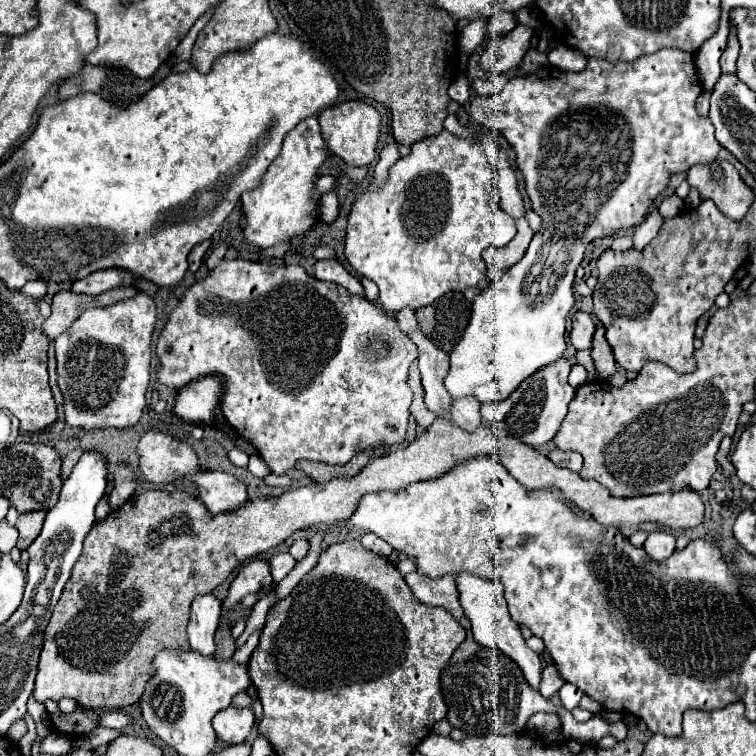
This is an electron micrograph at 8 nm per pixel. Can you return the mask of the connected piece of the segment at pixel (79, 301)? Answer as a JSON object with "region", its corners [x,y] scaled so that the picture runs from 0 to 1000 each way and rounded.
{"region":[[[156,381],[132,392],[114,392],[114,389],[98,389],[93,384],[82,384],[69,394],[69,415],[58,426],[58,442],[71,450],[79,439],[87,439],[103,418],[122,407],[122,405],[140,405],[148,399],[156,399],[161,394],[177,392],[183,384],[180,381]]]}

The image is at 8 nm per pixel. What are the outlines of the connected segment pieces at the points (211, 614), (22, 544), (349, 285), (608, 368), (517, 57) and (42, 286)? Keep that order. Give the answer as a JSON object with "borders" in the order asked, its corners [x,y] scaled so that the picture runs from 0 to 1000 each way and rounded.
{"borders":[[[[280,786],[262,788],[254,799],[249,844],[257,862],[280,870],[286,865],[283,836],[288,831],[288,794]]],[[[58,675],[26,680],[26,685],[24,685],[24,690],[21,690],[21,698],[24,698],[24,704],[26,704],[24,717],[21,717],[21,725],[34,728],[34,725],[42,720],[42,714],[53,706],[53,698],[56,698],[56,690],[58,690],[58,683],[61,683]]],[[[434,341],[434,344],[421,344],[415,349],[415,365],[421,370],[434,370],[434,373],[444,373],[450,378],[455,378],[460,386],[471,389],[471,392],[481,392],[481,378],[476,376],[476,370],[471,365],[466,365],[447,341]]],[[[788,423],[788,439],[783,450],[783,474],[788,484],[788,503],[804,503],[815,492],[815,476],[810,468],[810,458],[802,450],[802,437],[794,423]]],[[[685,32],[675,45],[651,53],[640,63],[640,69],[635,71],[635,87],[646,95],[672,95],[683,90],[690,82],[696,66],[701,63],[704,48],[704,37]]],[[[37,373],[29,386],[42,394],[58,394],[61,392],[61,373]]]]}

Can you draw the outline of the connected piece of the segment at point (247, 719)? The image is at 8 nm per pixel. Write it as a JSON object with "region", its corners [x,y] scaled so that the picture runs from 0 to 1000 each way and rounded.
{"region":[[[302,934],[283,947],[283,966],[299,984],[320,984],[336,960],[333,937]]]}

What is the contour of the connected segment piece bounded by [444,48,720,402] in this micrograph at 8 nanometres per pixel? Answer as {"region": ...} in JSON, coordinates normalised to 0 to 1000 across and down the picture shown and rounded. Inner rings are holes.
{"region":[[[873,63],[870,69],[847,74],[839,82],[817,82],[810,85],[804,79],[796,77],[778,77],[778,85],[772,93],[767,95],[749,95],[749,93],[738,93],[733,87],[720,87],[712,95],[704,95],[698,101],[683,101],[675,103],[664,122],[656,127],[630,127],[624,132],[622,140],[622,151],[632,164],[643,164],[653,172],[661,172],[669,185],[675,188],[675,193],[683,201],[683,220],[693,233],[693,243],[696,243],[696,257],[701,262],[704,278],[714,286],[717,299],[714,304],[706,310],[696,336],[680,349],[675,352],[669,360],[664,360],[664,365],[656,373],[648,373],[643,384],[638,384],[627,399],[624,399],[624,415],[622,415],[622,429],[614,437],[611,450],[603,455],[603,460],[595,468],[595,489],[593,497],[587,503],[593,519],[598,526],[608,526],[608,524],[630,524],[632,529],[640,532],[656,532],[656,529],[667,529],[672,524],[672,519],[677,519],[683,511],[688,511],[704,492],[709,492],[709,487],[717,487],[720,481],[728,481],[730,476],[735,476],[735,471],[743,471],[749,463],[749,452],[746,452],[746,439],[749,439],[749,418],[751,413],[759,407],[762,394],[759,394],[759,384],[757,384],[757,373],[759,373],[759,362],[762,354],[767,352],[770,341],[772,341],[772,331],[775,325],[788,317],[788,315],[802,315],[815,310],[817,304],[831,304],[844,299],[847,294],[852,294],[852,288],[857,286],[857,275],[862,272],[865,262],[878,254],[884,249],[886,233],[902,225],[910,225],[918,217],[939,217],[947,212],[950,201],[952,201],[952,190],[944,183],[944,169],[939,164],[937,156],[929,156],[921,148],[921,130],[929,124],[929,108],[918,85],[918,71],[907,69],[907,66],[897,66],[897,63]],[[817,201],[836,201],[836,212],[831,212],[831,217],[825,217],[820,222],[817,217]]]}

